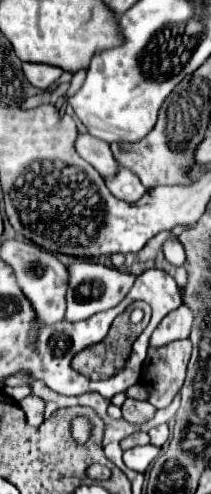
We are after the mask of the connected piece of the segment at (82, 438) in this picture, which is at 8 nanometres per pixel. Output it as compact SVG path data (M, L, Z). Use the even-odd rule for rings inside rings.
M83 417L73 419L71 431L73 431L73 437L75 437L77 443L85 443L89 439L89 435L91 435L91 427L89 427L87 419L83 419Z

